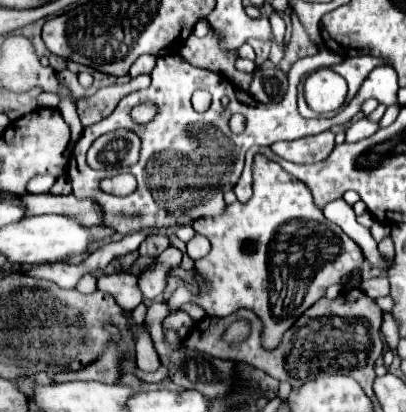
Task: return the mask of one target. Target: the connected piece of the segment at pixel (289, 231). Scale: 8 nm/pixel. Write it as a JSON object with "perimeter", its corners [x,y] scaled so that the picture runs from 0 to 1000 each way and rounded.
{"perimeter":[[[643,374],[623,398],[623,476],[603,495],[589,490],[554,500],[549,519],[539,524],[480,534],[475,553],[520,587],[520,612],[505,626],[480,631],[480,655],[495,675],[505,675],[510,704],[470,714],[461,699],[436,699],[411,728],[421,762],[431,762],[461,733],[500,743],[515,767],[564,767],[589,748],[618,748],[648,777],[653,845],[677,845],[697,806],[717,796],[722,782],[766,738],[776,738],[815,689],[840,684],[840,675],[869,650],[894,646],[889,602],[879,602],[835,549],[820,549],[820,539],[796,524],[796,515],[776,500],[761,456]]]}

